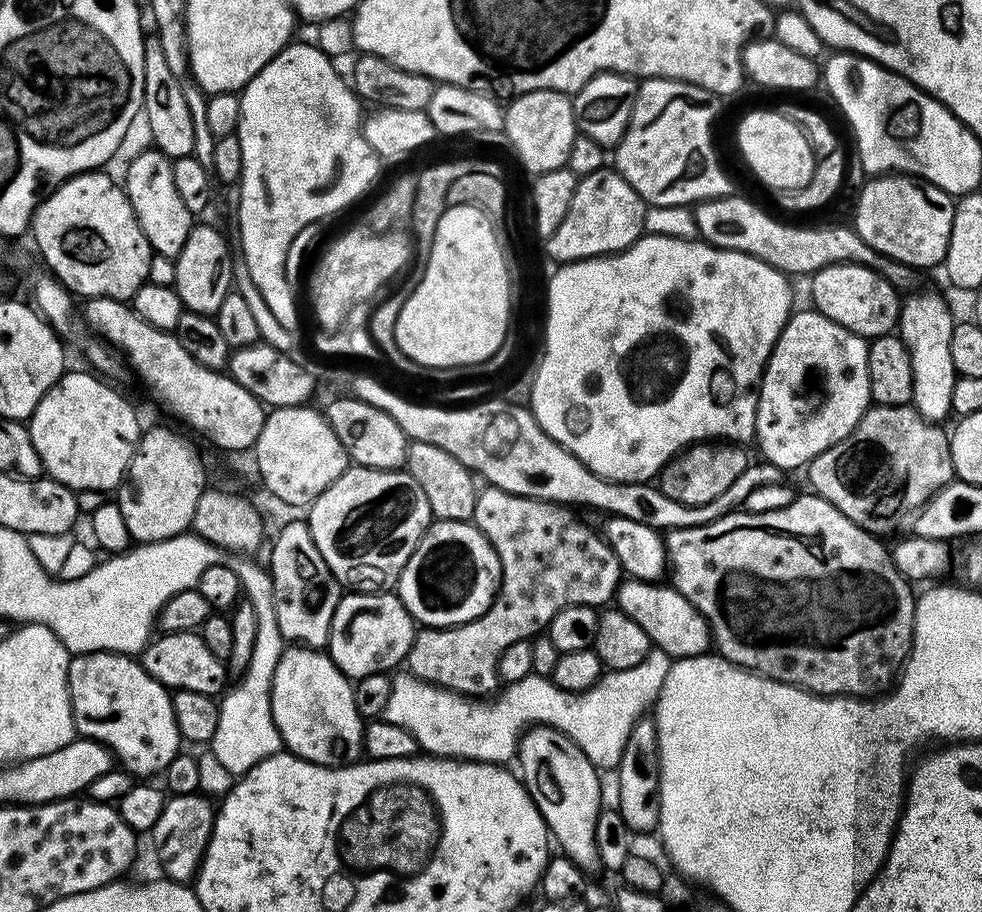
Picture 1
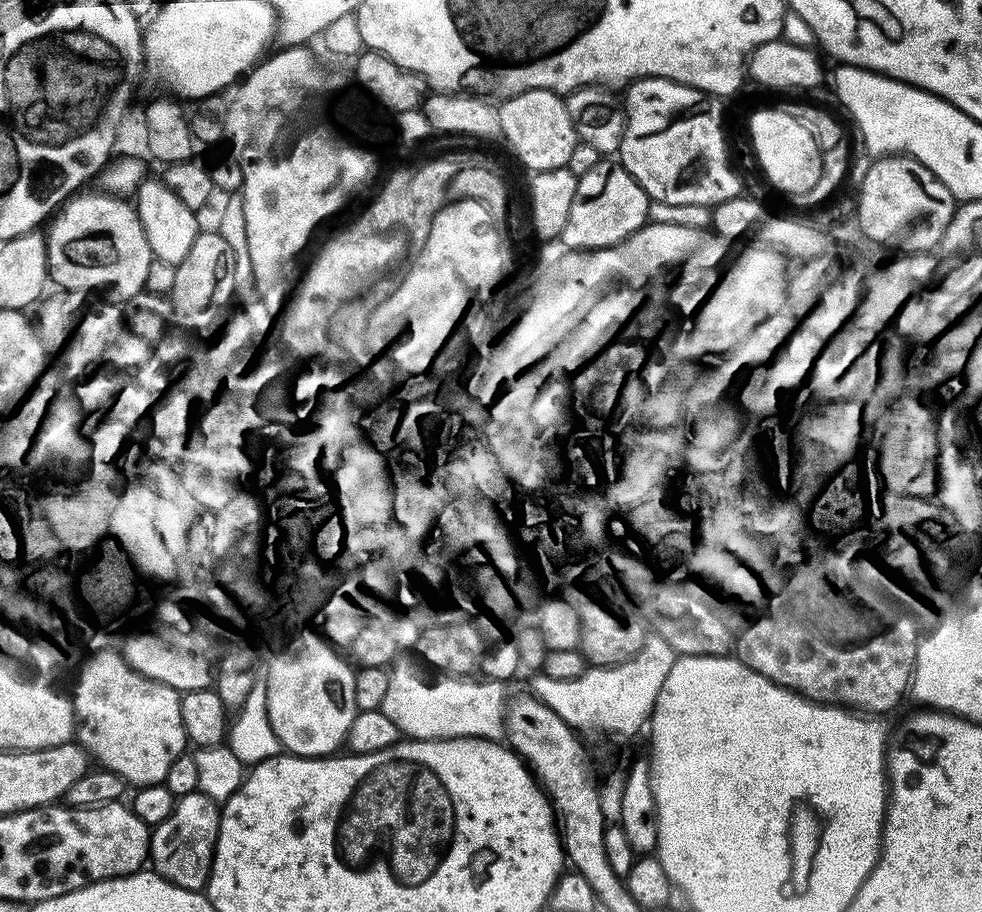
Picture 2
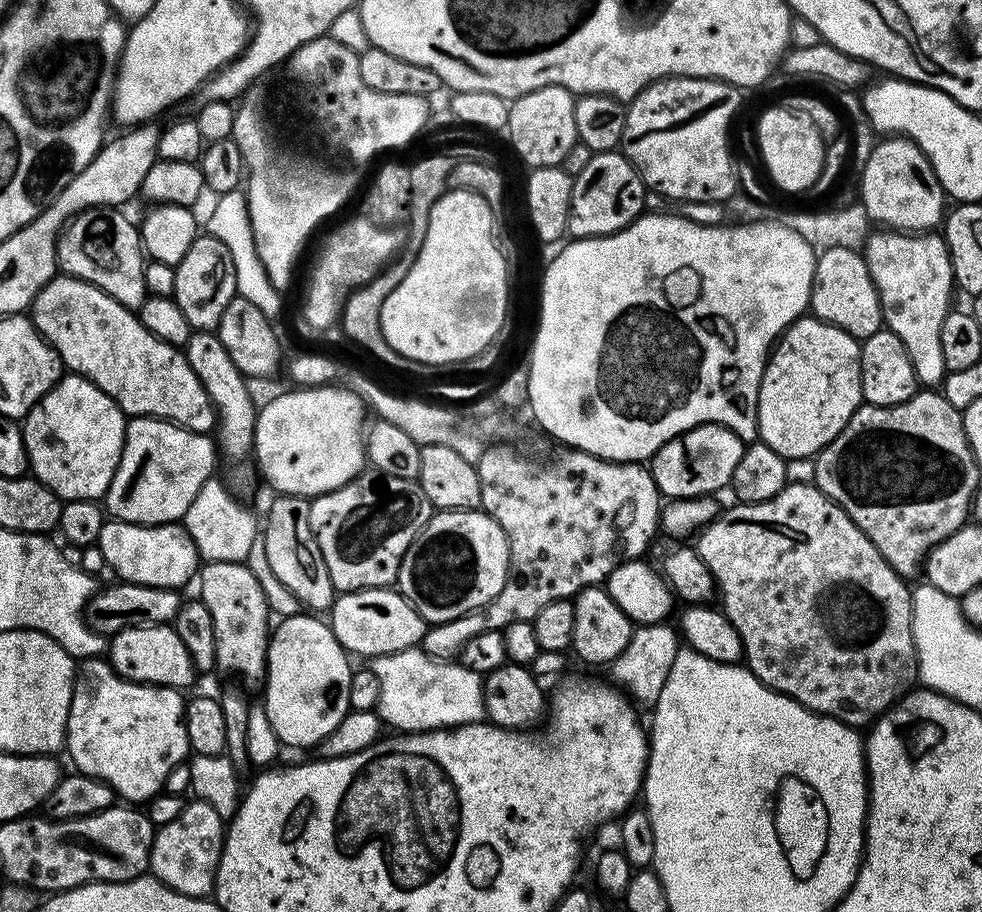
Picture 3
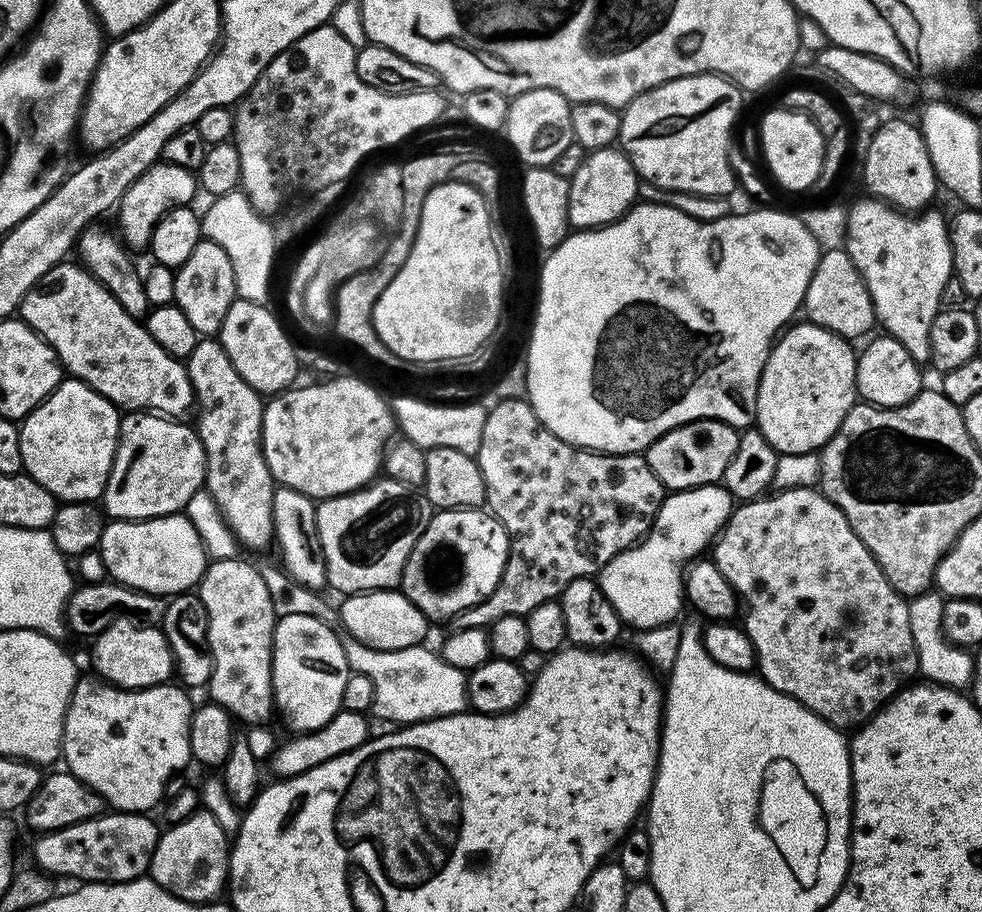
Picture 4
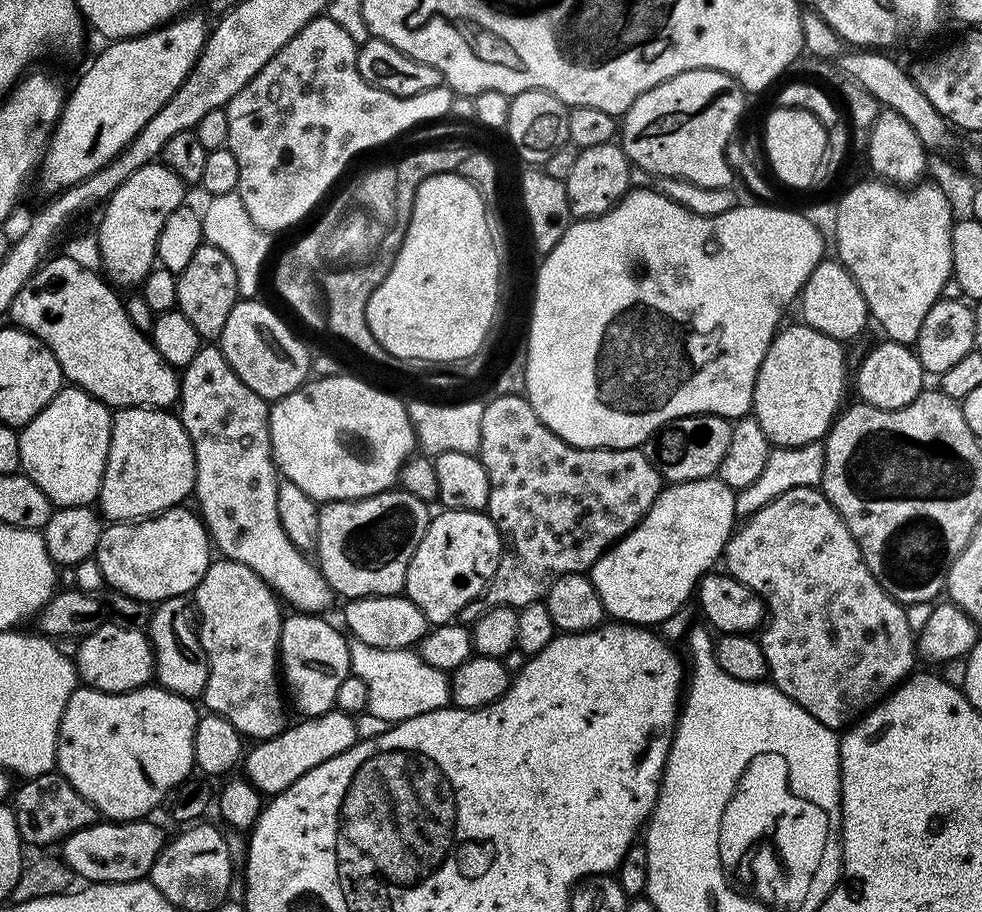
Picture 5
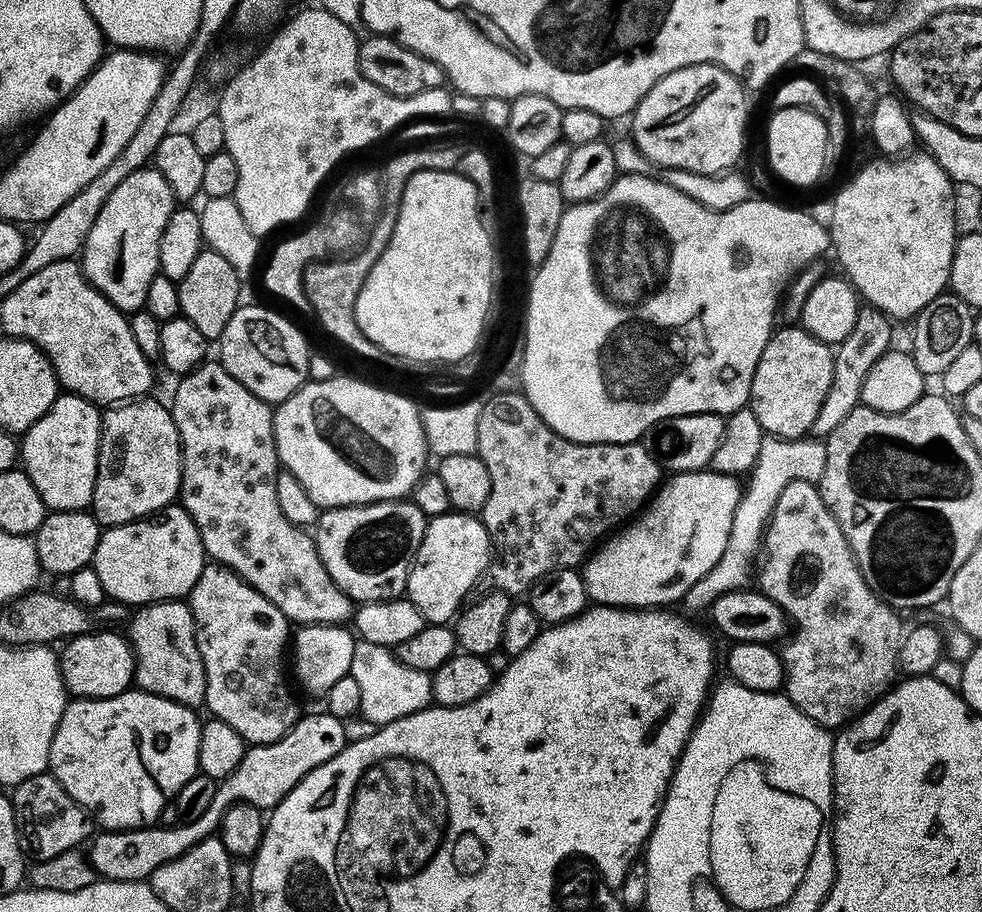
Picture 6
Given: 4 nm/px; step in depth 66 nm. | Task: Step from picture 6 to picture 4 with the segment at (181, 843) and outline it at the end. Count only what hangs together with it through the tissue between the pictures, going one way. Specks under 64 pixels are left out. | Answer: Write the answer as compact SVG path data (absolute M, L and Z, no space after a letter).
M112 810L62 830L41 832L35 837L36 845L32 848L35 867L53 878L73 876L80 880L76 882L93 884L128 884L141 879L149 871L162 833L161 826L150 817L142 812Z

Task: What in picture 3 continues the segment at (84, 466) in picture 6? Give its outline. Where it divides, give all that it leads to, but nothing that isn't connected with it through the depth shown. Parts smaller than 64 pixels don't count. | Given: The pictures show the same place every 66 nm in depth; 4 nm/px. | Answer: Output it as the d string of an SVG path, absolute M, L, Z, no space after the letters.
M65 375L28 411L22 421L24 449L28 455L31 475L40 480L61 501L99 501L107 497L108 487L116 473L120 455L124 449L124 411L98 386L83 376Z

